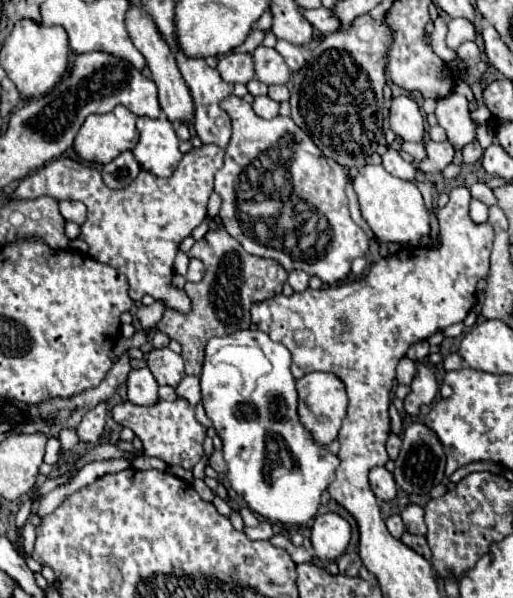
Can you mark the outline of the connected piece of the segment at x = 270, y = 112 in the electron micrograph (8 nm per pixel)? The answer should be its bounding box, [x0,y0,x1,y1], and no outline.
[252,96,278,118]

